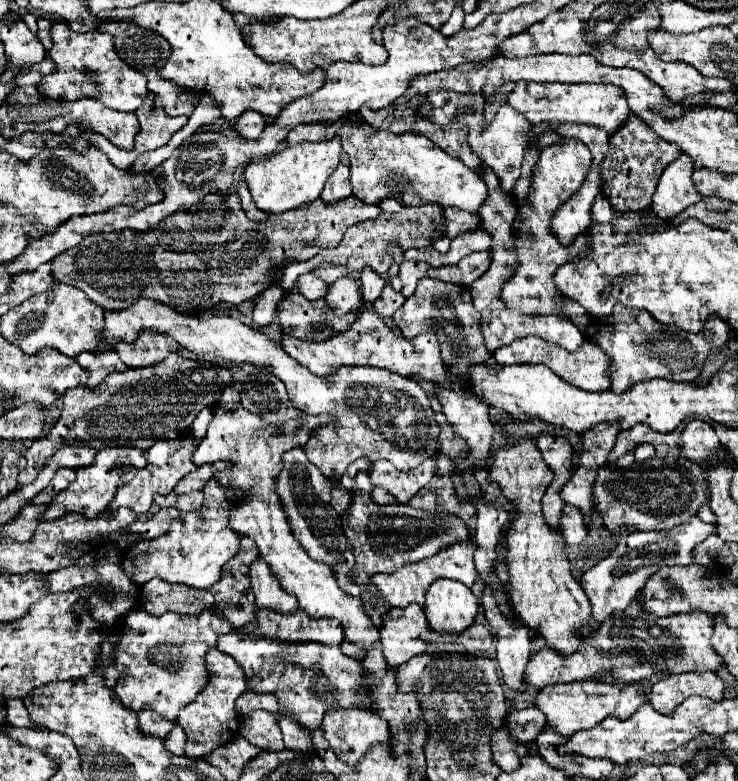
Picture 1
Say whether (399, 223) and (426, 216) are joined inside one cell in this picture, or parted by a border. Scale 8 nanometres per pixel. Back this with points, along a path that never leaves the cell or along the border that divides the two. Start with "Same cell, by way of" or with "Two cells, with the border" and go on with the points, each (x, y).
Same cell, by way of (402, 217)

